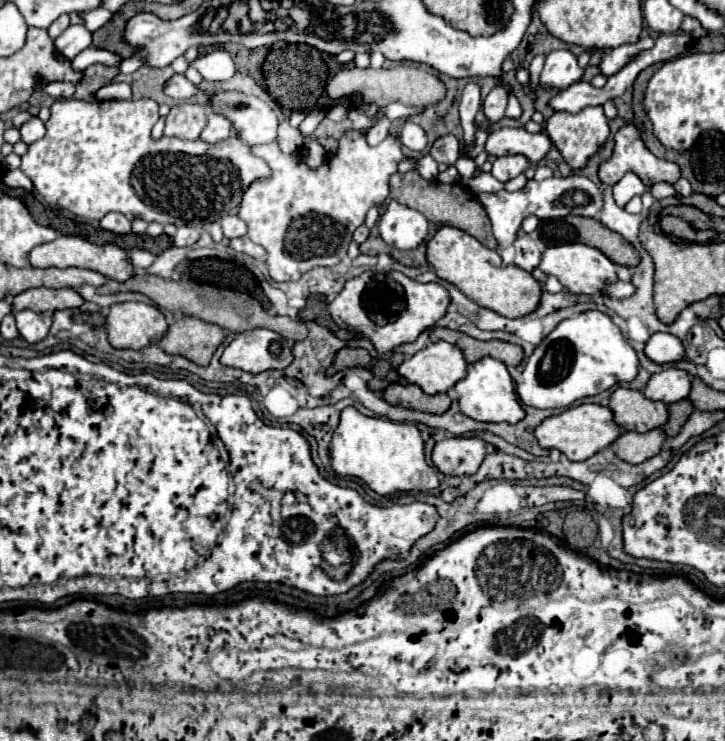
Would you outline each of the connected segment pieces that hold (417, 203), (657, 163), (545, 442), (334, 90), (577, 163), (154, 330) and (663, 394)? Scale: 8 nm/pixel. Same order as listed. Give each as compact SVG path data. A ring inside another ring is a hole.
M417 171L409 173L395 173L391 177L391 199L397 199L401 205L407 205L411 209L417 209L423 213L431 223L437 225L451 225L457 227L469 235L473 235L477 241L481 241L485 247L495 249L497 241L491 233L491 221L483 209L483 205L477 201L475 193L471 193L461 183L439 183L439 181L427 181ZM403 191L403 193L401 193Z
M625 125L621 127L617 133L615 133L615 149L613 149L613 157L605 163L601 163L599 167L599 179L603 185L615 185L621 181L621 177L625 173L635 173L643 185L647 189L651 189L651 185L659 183L659 181L667 181L667 183L677 183L677 179L681 177L681 171L679 171L679 165L671 163L671 161L665 161L665 159L657 159L641 141L641 135L637 131L635 125Z
M577 405L577 407L571 407L563 413L559 413L559 415L547 417L535 429L535 437L537 437L541 447L559 449L571 461L585 461L587 457L593 457L601 449L609 447L619 435L621 435L621 427L615 423L611 409L603 407L603 405Z
M393 67L393 69L343 69L339 71L327 85L327 93L331 99L339 99L345 95L361 95L367 103L375 103L375 105L389 105L389 103L403 103L403 105L417 105L417 107L427 107L427 105L435 105L437 101L445 99L447 95L447 87L441 79L437 79L435 75L421 71L417 67Z
M601 105L599 107L587 107L587 109L579 111L579 113L559 113L559 111L555 111L549 119L545 119L543 125L545 125L547 135L551 137L551 141L559 149L561 157L575 171L587 167L587 161L605 147L605 143L607 143L607 139L611 135L609 119L605 117Z
M139 301L111 305L105 327L107 327L109 343L115 349L145 349L147 345L155 345L163 337L163 333L167 333L167 329L169 329L165 315L157 307L153 307L149 303L139 303Z
M675 367L651 375L645 387L647 399L663 401L663 403L675 403L687 399L689 393L691 393L691 375Z

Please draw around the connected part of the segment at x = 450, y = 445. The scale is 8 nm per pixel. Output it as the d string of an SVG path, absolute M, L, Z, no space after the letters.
M447 437L433 447L433 465L445 475L473 475L485 457L485 443L477 437Z

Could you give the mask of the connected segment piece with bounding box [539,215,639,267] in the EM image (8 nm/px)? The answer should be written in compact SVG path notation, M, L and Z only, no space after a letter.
M569 215L563 219L541 221L539 233L543 233L543 239L547 239L547 245L583 243L599 249L617 265L635 267L639 263L639 253L629 241L625 241L619 233L607 229L603 223L589 217Z

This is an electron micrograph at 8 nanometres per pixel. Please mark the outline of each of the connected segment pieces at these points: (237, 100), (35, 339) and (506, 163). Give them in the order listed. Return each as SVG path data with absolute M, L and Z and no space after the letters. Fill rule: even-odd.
M227 91L217 93L211 111L229 117L239 137L249 145L271 143L277 139L277 115L259 97Z
M19 311L15 313L17 319L17 329L21 333L21 337L27 343L39 343L49 335L51 323L53 323L53 313L45 311L45 313L35 313L35 311Z
M505 155L505 157L497 157L497 159L493 161L491 175L505 183L505 181L517 177L519 173L523 173L529 165L531 165L531 163L529 163L523 155Z

